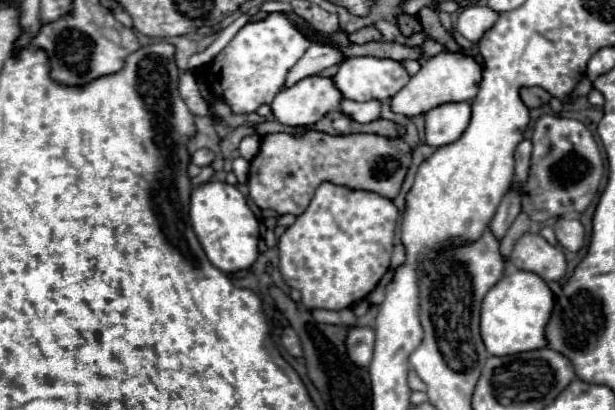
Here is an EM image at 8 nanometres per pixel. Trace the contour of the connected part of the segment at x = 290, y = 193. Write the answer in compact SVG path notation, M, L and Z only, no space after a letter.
M306 130L300 138L292 134L266 134L262 136L260 152L250 162L248 188L258 208L296 216L306 210L324 180L348 188L372 190L392 200L400 192L410 166L410 152L410 146L402 138L384 138L378 134L332 136L316 130Z

